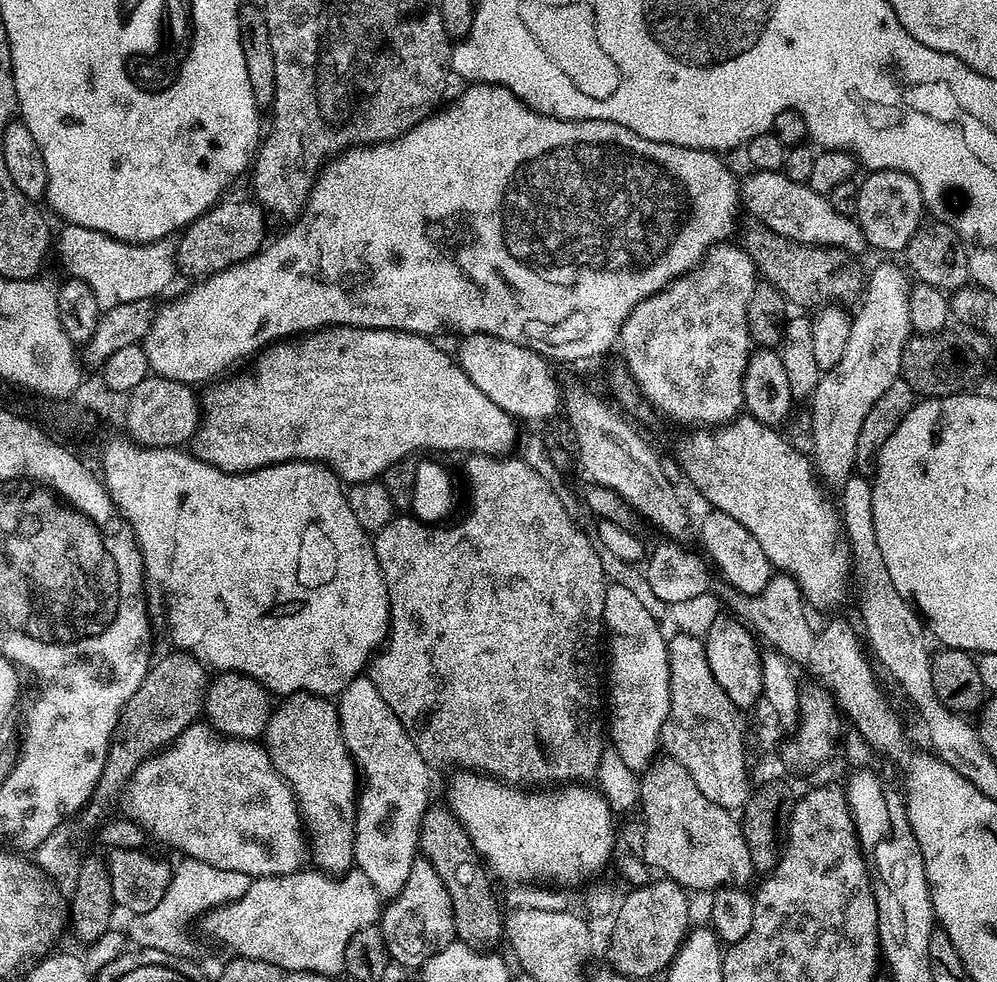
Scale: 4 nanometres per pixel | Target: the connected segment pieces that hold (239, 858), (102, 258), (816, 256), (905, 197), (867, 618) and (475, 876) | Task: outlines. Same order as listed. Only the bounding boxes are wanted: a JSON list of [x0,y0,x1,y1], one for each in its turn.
[[123,722,306,878],[58,224,177,310],[739,222,862,309],[854,170,926,253],[838,474,980,768],[418,806,504,950]]

